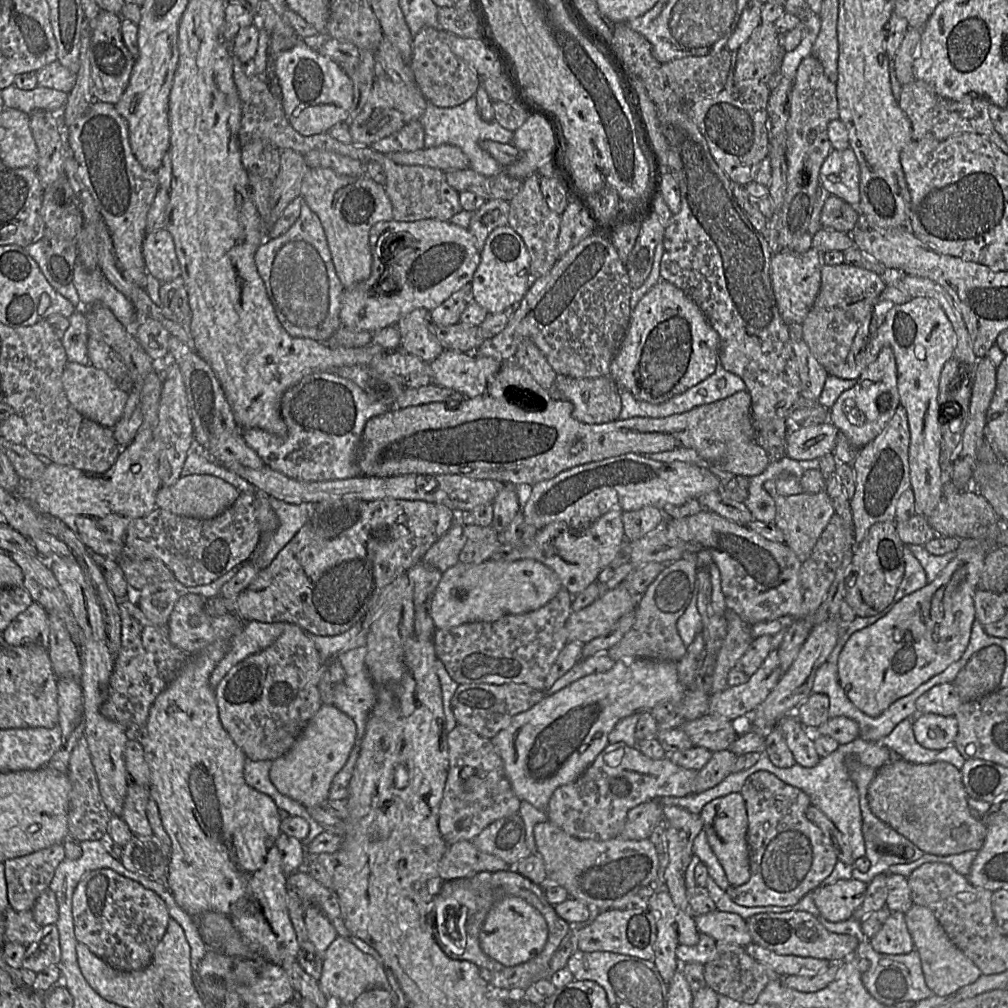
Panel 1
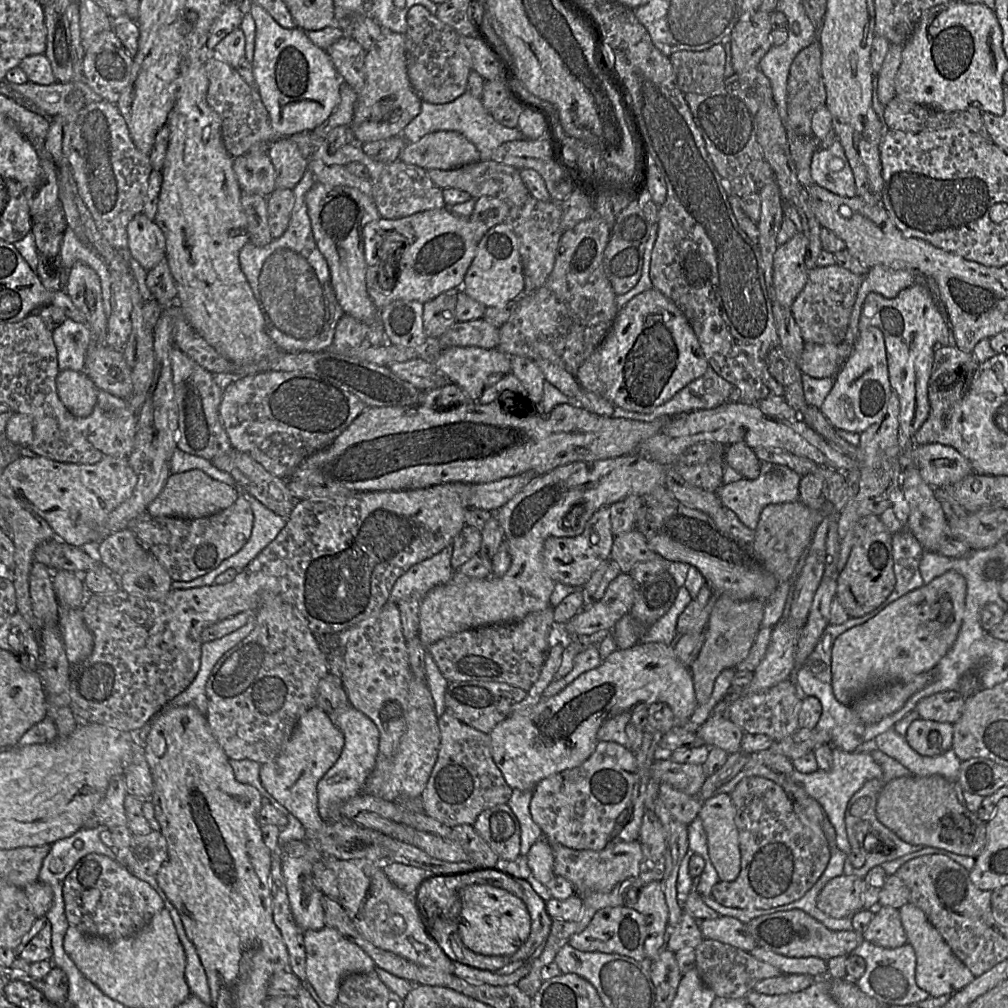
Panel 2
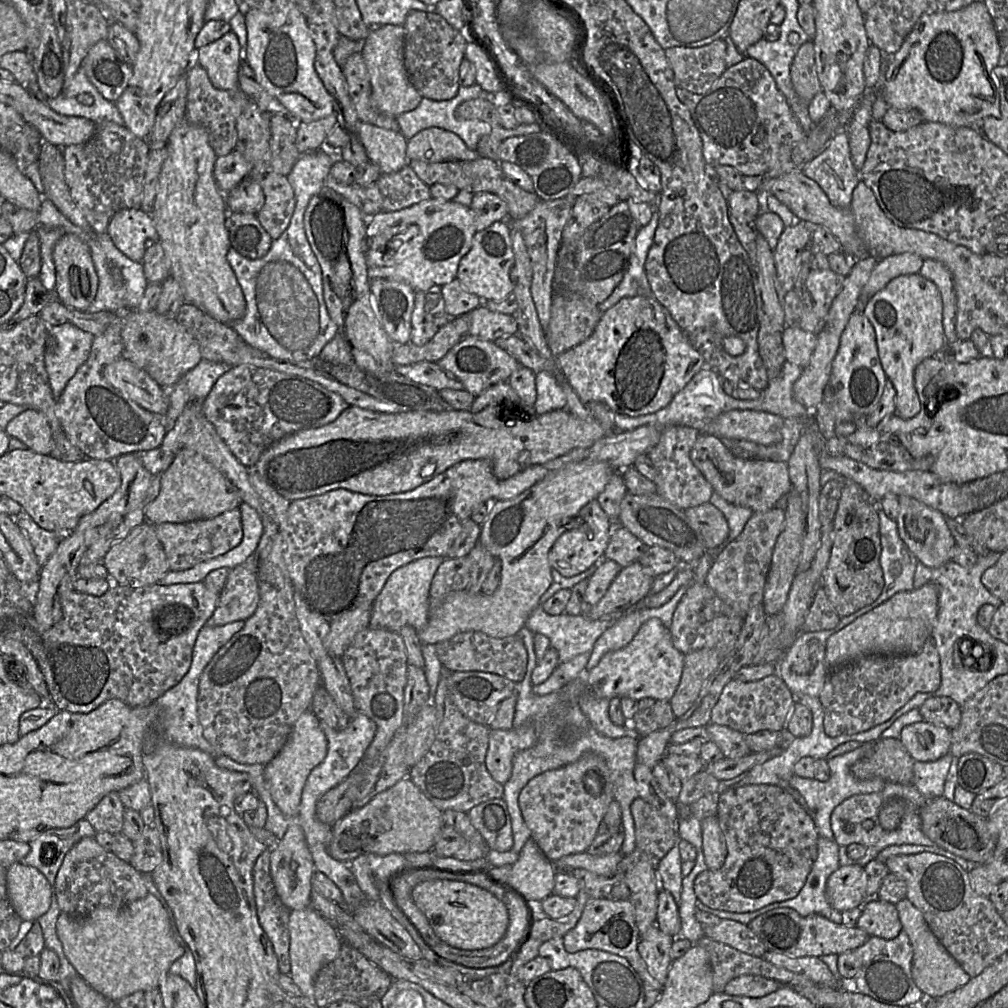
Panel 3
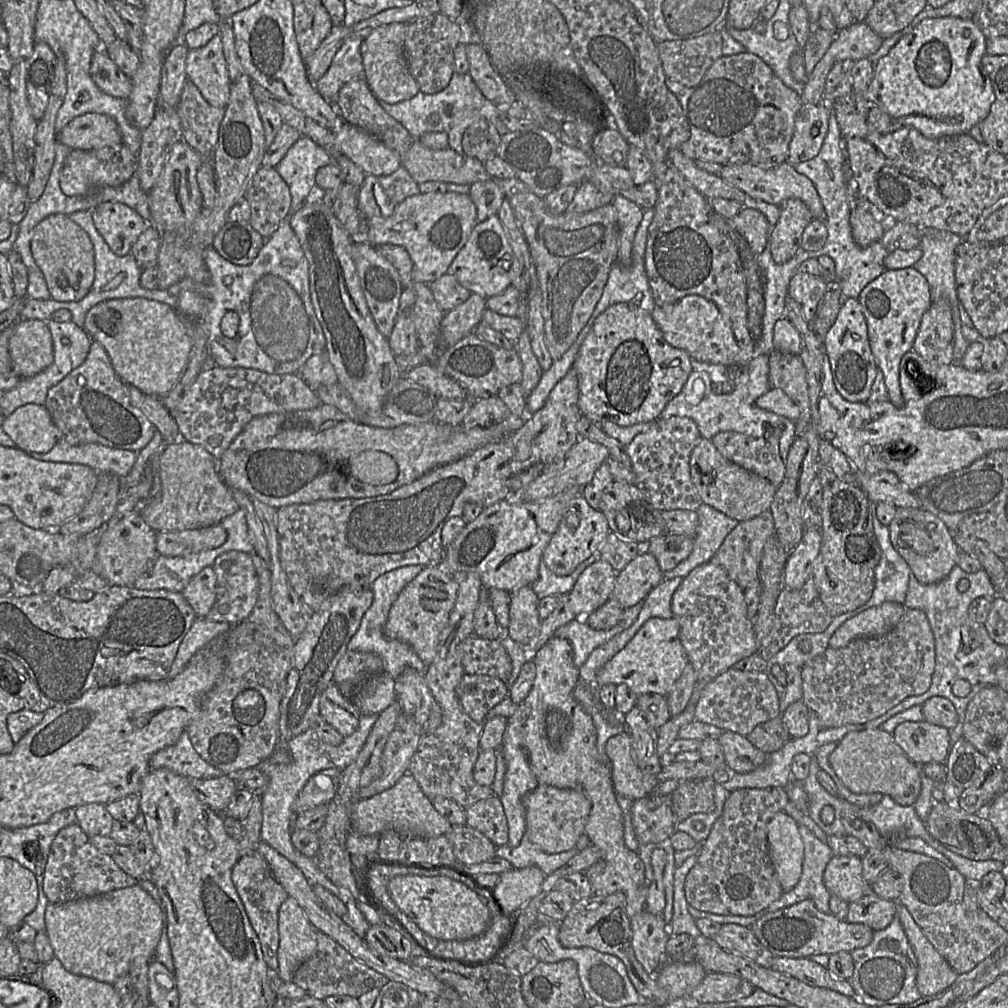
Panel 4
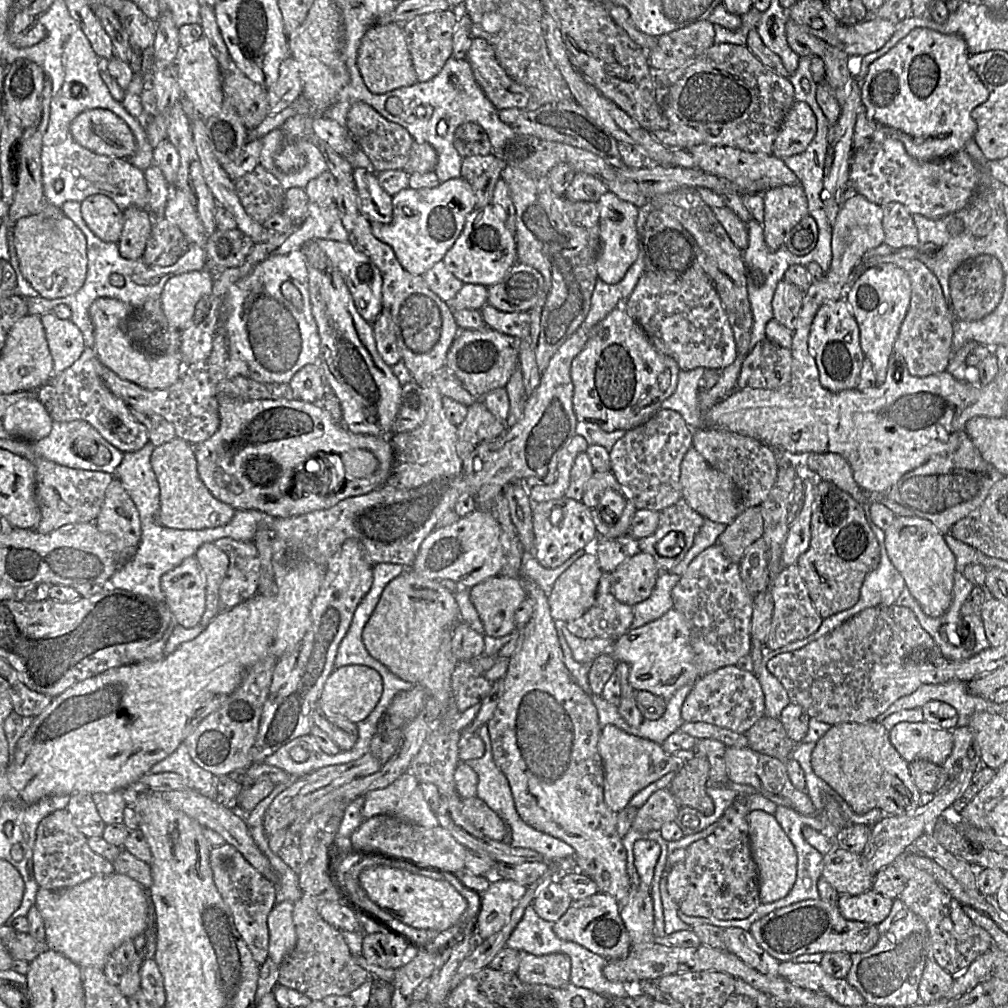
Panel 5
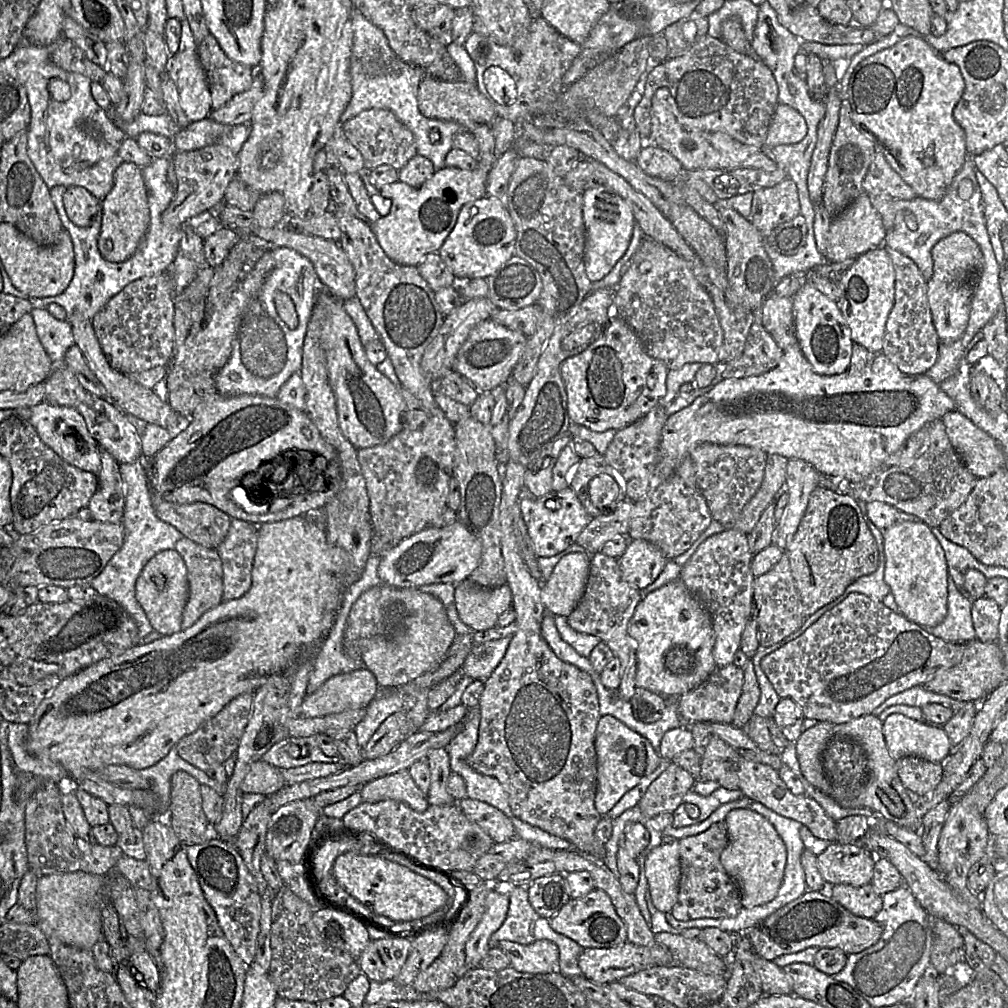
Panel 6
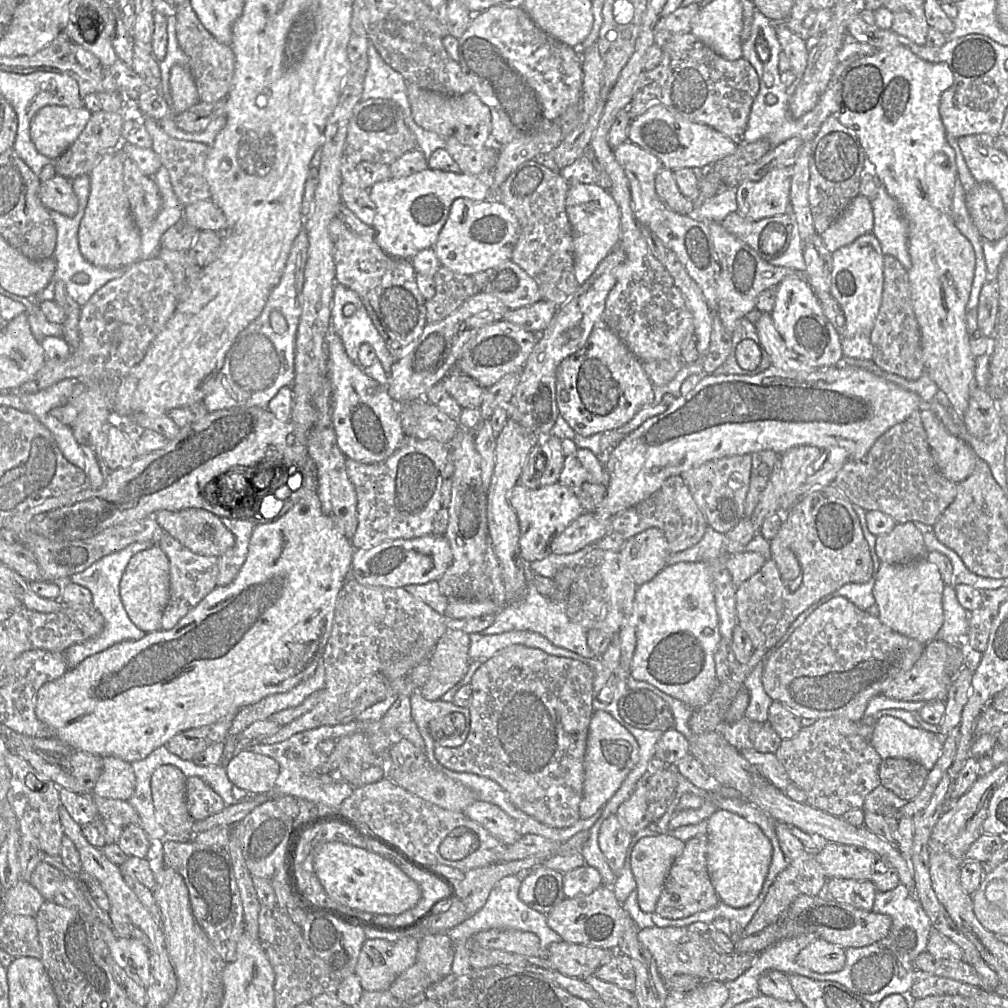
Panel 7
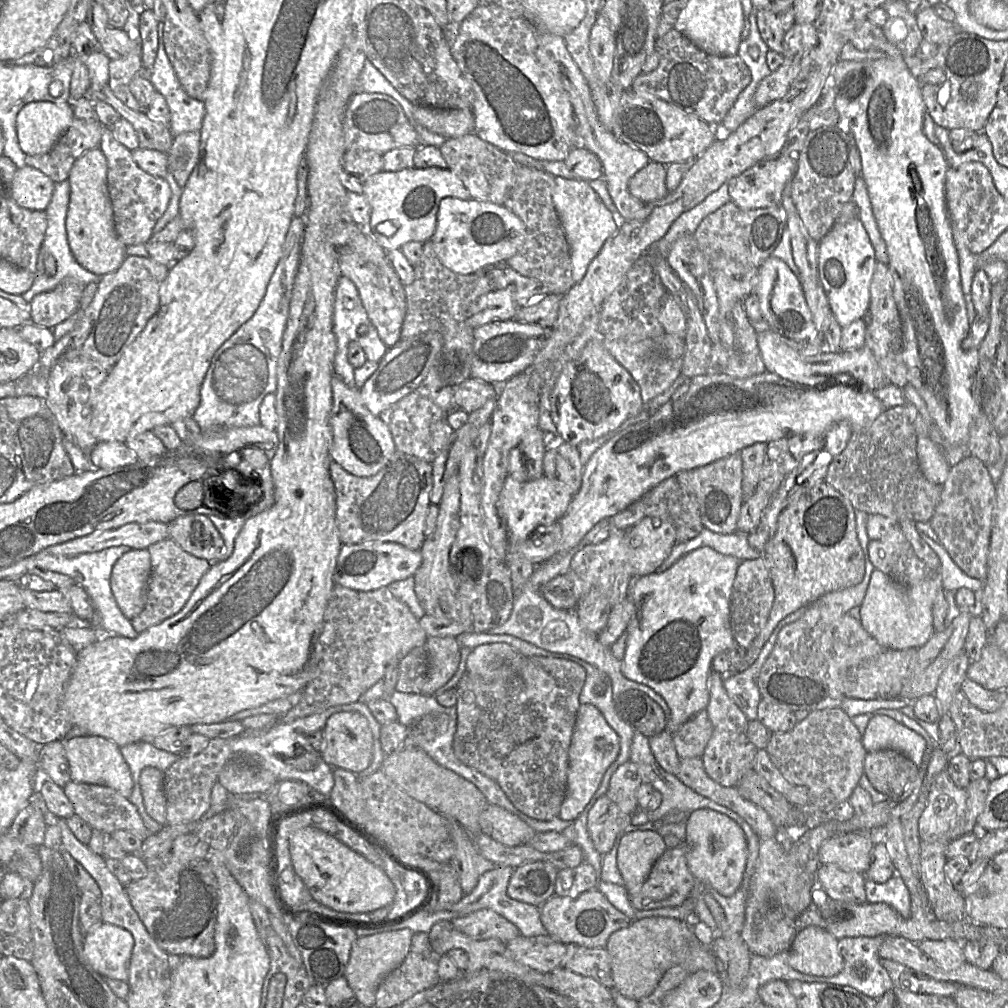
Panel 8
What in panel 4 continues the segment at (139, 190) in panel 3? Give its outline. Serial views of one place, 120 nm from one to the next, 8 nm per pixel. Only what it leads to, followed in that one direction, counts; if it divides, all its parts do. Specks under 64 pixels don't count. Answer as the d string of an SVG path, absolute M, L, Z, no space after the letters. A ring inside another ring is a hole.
M126 145L119 148L71 149L60 172L60 188L67 196L84 196L92 190L105 186L120 186L138 170L138 152L132 152Z

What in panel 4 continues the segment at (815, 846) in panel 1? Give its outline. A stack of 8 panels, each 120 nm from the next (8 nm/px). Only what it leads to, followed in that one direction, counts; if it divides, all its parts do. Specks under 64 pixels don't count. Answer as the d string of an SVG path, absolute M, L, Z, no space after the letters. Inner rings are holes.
M783 787L741 788L730 793L721 816L714 823L707 839L702 843L697 862L688 872L684 891L688 905L717 915L754 915L766 908L784 893L769 854L767 827L773 816L784 812L789 796Z

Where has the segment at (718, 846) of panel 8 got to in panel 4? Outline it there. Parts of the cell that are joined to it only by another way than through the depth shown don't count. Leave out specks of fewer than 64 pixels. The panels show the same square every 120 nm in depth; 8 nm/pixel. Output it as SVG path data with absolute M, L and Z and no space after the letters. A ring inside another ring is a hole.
M779 812L767 827L769 854L778 881L784 892L798 883L804 859L804 844L798 823L784 812Z

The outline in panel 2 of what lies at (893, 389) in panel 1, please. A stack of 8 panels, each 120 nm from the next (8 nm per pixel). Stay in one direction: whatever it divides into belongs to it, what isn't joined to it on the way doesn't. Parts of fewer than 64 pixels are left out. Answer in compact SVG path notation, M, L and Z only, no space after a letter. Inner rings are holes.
M869 326L859 333L820 410L835 429L860 434L882 420L892 392L883 333Z

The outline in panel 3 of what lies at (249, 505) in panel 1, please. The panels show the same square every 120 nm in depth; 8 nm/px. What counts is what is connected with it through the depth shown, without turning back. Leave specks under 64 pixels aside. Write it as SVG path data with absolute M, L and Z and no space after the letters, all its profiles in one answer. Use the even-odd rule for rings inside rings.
M238 508L205 520L186 523L161 523L153 525L167 558L169 570L183 571L223 555L238 546L243 537L241 512Z

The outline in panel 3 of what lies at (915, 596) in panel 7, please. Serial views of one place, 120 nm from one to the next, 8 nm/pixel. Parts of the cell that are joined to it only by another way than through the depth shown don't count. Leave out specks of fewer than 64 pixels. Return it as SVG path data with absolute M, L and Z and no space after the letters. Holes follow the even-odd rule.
M899 496L899 513L895 519L900 538L915 555L919 563L936 568L951 561L951 550L955 540L949 530L946 516L923 502L906 496Z

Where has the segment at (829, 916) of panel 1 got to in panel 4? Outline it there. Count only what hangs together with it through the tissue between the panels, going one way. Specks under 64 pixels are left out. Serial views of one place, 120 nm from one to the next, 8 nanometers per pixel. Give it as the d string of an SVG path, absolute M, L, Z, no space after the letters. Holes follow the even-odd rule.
M851 854L833 855L823 877L831 895L851 903L861 899L868 892L868 885L863 879L861 858Z

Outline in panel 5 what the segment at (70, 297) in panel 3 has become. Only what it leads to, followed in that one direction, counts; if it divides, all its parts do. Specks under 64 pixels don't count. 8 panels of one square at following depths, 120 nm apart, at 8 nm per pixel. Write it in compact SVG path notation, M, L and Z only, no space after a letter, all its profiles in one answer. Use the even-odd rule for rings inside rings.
M42 215L24 217L13 226L12 244L23 277L44 299L63 298L76 293L87 276L87 240L67 216L49 219Z

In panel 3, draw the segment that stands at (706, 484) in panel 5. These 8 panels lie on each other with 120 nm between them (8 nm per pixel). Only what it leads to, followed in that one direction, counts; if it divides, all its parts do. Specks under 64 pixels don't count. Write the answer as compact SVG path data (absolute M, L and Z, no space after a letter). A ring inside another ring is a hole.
M700 433L690 451L690 458L711 484L714 493L729 503L750 508L754 513L774 508L777 501L792 489L787 462L737 457L715 435Z

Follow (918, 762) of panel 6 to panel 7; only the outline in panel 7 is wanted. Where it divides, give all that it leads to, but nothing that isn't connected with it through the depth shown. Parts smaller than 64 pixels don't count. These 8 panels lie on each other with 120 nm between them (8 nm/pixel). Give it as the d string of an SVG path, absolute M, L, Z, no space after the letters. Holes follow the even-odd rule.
M891 757L882 759L878 773L881 786L909 801L923 788L929 770L914 760Z

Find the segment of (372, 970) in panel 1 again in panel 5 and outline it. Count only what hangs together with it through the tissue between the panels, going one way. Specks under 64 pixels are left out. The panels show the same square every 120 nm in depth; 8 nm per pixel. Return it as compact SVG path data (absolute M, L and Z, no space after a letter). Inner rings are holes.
M278 903L268 916L269 957L280 965L297 942L297 934L293 922L294 903Z

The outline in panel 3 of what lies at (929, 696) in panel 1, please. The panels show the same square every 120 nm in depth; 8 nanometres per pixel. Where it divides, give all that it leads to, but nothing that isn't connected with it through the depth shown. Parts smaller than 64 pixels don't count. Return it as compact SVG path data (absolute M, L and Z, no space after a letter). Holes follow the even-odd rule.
M933 696L919 707L924 721L947 729L955 729L962 717L962 708L952 698Z

